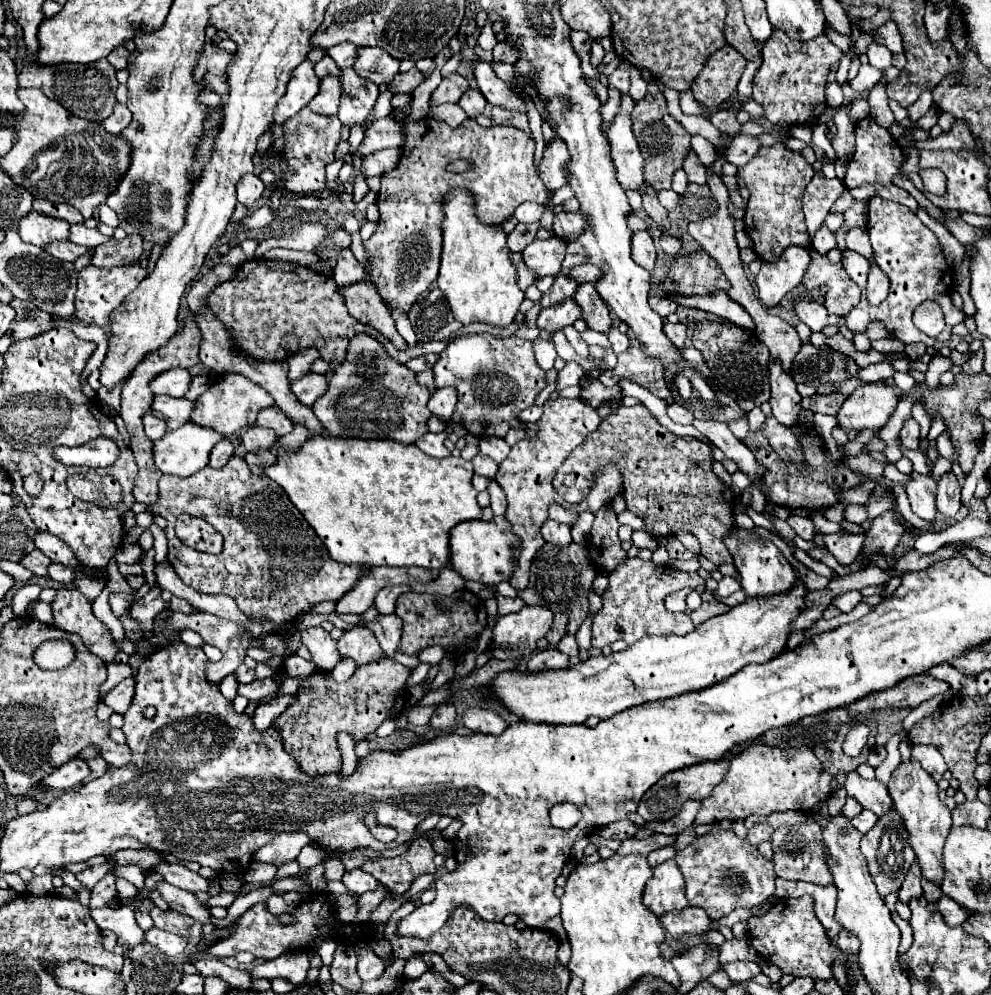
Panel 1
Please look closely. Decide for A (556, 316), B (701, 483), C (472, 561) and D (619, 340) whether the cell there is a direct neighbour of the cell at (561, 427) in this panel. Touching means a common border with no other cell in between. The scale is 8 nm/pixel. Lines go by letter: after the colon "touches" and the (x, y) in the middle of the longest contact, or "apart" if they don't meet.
A: apart
B: touches (565, 461)
C: touches (520, 545)
D: apart

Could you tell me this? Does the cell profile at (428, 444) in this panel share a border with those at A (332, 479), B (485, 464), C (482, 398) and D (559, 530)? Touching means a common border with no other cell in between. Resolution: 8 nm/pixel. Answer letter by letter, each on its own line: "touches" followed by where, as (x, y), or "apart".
A: touches (429, 455)
B: apart
C: apart
D: apart

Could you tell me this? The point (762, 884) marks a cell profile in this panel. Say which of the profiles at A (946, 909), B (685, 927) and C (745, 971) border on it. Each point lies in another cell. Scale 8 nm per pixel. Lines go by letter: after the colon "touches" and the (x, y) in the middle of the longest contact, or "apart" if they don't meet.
A: apart
B: touches (701, 908)
C: apart

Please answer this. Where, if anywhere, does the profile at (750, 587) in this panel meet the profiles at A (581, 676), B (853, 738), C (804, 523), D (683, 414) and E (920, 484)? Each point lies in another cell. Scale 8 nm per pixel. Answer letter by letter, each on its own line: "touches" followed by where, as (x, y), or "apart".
A: touches (775, 596)
B: apart
C: apart
D: apart
E: apart

